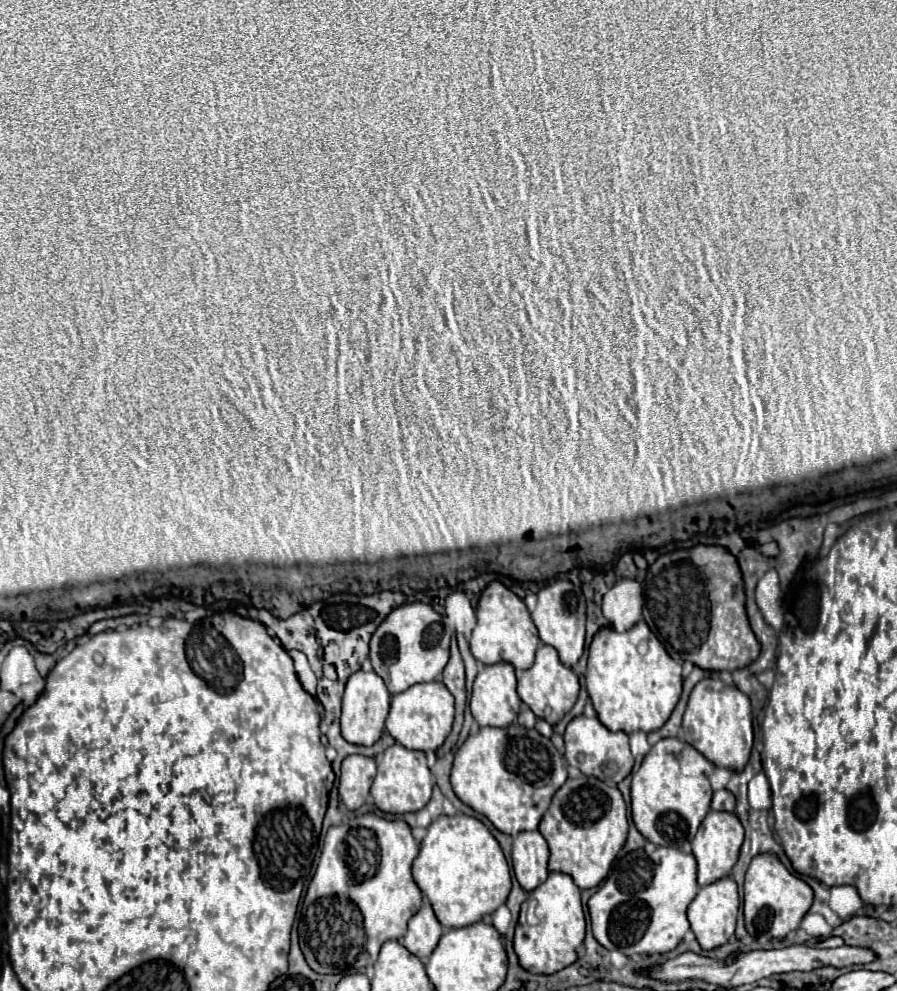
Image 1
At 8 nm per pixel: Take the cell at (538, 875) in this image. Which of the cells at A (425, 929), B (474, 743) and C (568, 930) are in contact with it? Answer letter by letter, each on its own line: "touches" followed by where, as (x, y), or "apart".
A: apart
B: touches (525, 831)
C: touches (540, 884)

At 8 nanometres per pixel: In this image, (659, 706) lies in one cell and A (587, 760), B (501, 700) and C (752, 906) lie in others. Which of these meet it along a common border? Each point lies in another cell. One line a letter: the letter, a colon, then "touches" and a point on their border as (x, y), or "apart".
A: touches (609, 729)
B: apart
C: apart

